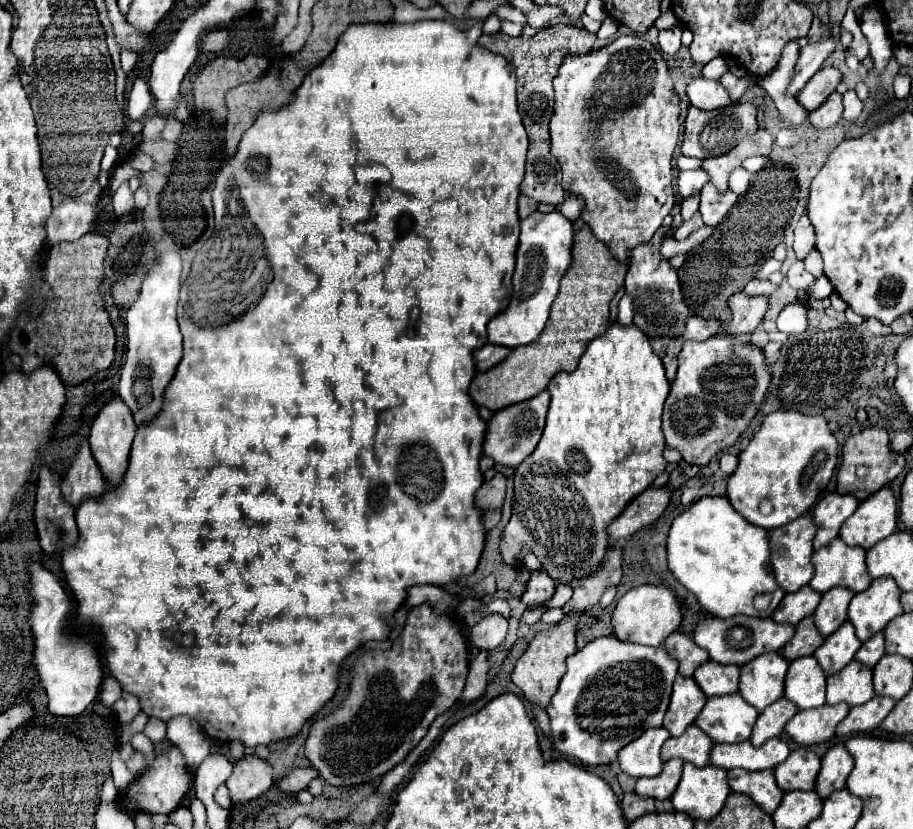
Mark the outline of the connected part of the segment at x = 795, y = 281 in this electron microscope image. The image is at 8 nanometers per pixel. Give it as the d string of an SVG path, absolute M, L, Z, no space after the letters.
M796 260L796 262L790 266L786 278L788 278L788 284L790 284L794 290L806 290L806 288L816 280L810 272L806 272L802 260Z

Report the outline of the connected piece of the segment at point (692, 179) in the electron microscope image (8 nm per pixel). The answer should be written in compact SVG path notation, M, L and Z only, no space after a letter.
M690 170L690 172L680 172L678 174L678 194L680 198L688 198L692 194L698 194L702 190L702 186L708 182L706 172L704 170Z

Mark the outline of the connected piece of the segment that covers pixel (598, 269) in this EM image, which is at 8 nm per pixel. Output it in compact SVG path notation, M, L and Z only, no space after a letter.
M576 220L572 264L560 280L560 292L552 304L546 328L532 344L512 348L506 360L474 376L470 382L470 398L474 404L486 406L488 410L500 410L502 406L524 402L526 398L540 394L548 386L550 378L560 370L572 372L586 344L606 330L608 304L614 298L616 290L624 284L626 272L626 264L614 260L606 252L606 244L598 242L598 238L582 220Z

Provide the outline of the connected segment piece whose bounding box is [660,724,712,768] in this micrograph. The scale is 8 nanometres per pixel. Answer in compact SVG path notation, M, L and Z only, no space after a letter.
M694 724L678 738L668 738L662 746L662 760L668 762L672 758L680 758L684 762L690 762L698 768L708 764L712 740Z

